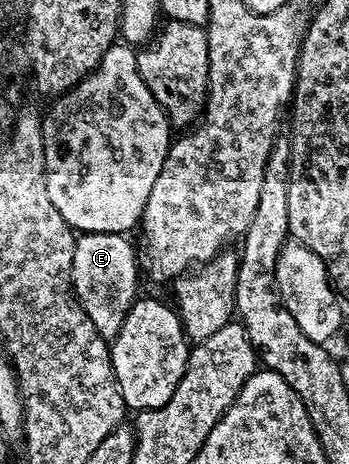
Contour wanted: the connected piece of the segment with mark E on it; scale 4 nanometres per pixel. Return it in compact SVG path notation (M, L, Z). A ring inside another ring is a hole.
M85 232L77 235L74 246L70 278L76 301L86 310L86 318L94 322L94 330L109 342L118 334L130 306L138 299L138 252L133 241L131 244L127 239L124 234Z

